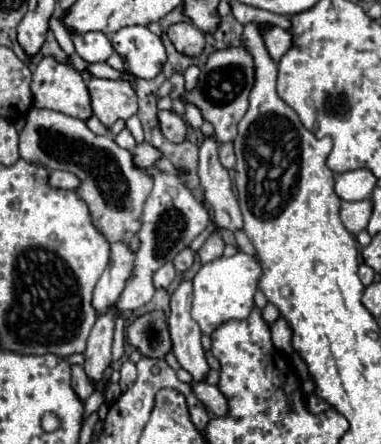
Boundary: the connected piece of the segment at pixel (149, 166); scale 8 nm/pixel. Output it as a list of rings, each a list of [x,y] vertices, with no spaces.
[[[142,141],[142,143],[138,143],[138,145],[132,149],[132,157],[134,157],[134,165],[136,165],[138,169],[144,169],[144,171],[152,173],[154,165],[162,159],[162,153],[160,153],[156,147],[152,147],[150,143]]]

